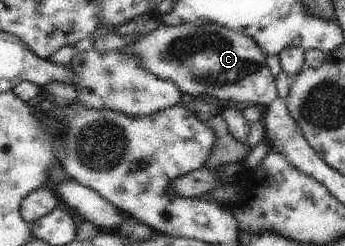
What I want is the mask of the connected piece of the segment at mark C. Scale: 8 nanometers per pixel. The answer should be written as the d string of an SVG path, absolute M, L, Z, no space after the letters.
M219 23L161 25L149 35L121 49L139 57L139 65L159 79L173 81L181 93L191 97L216 97L237 105L267 108L277 100L276 78L267 65L267 55L253 37L227 29Z

